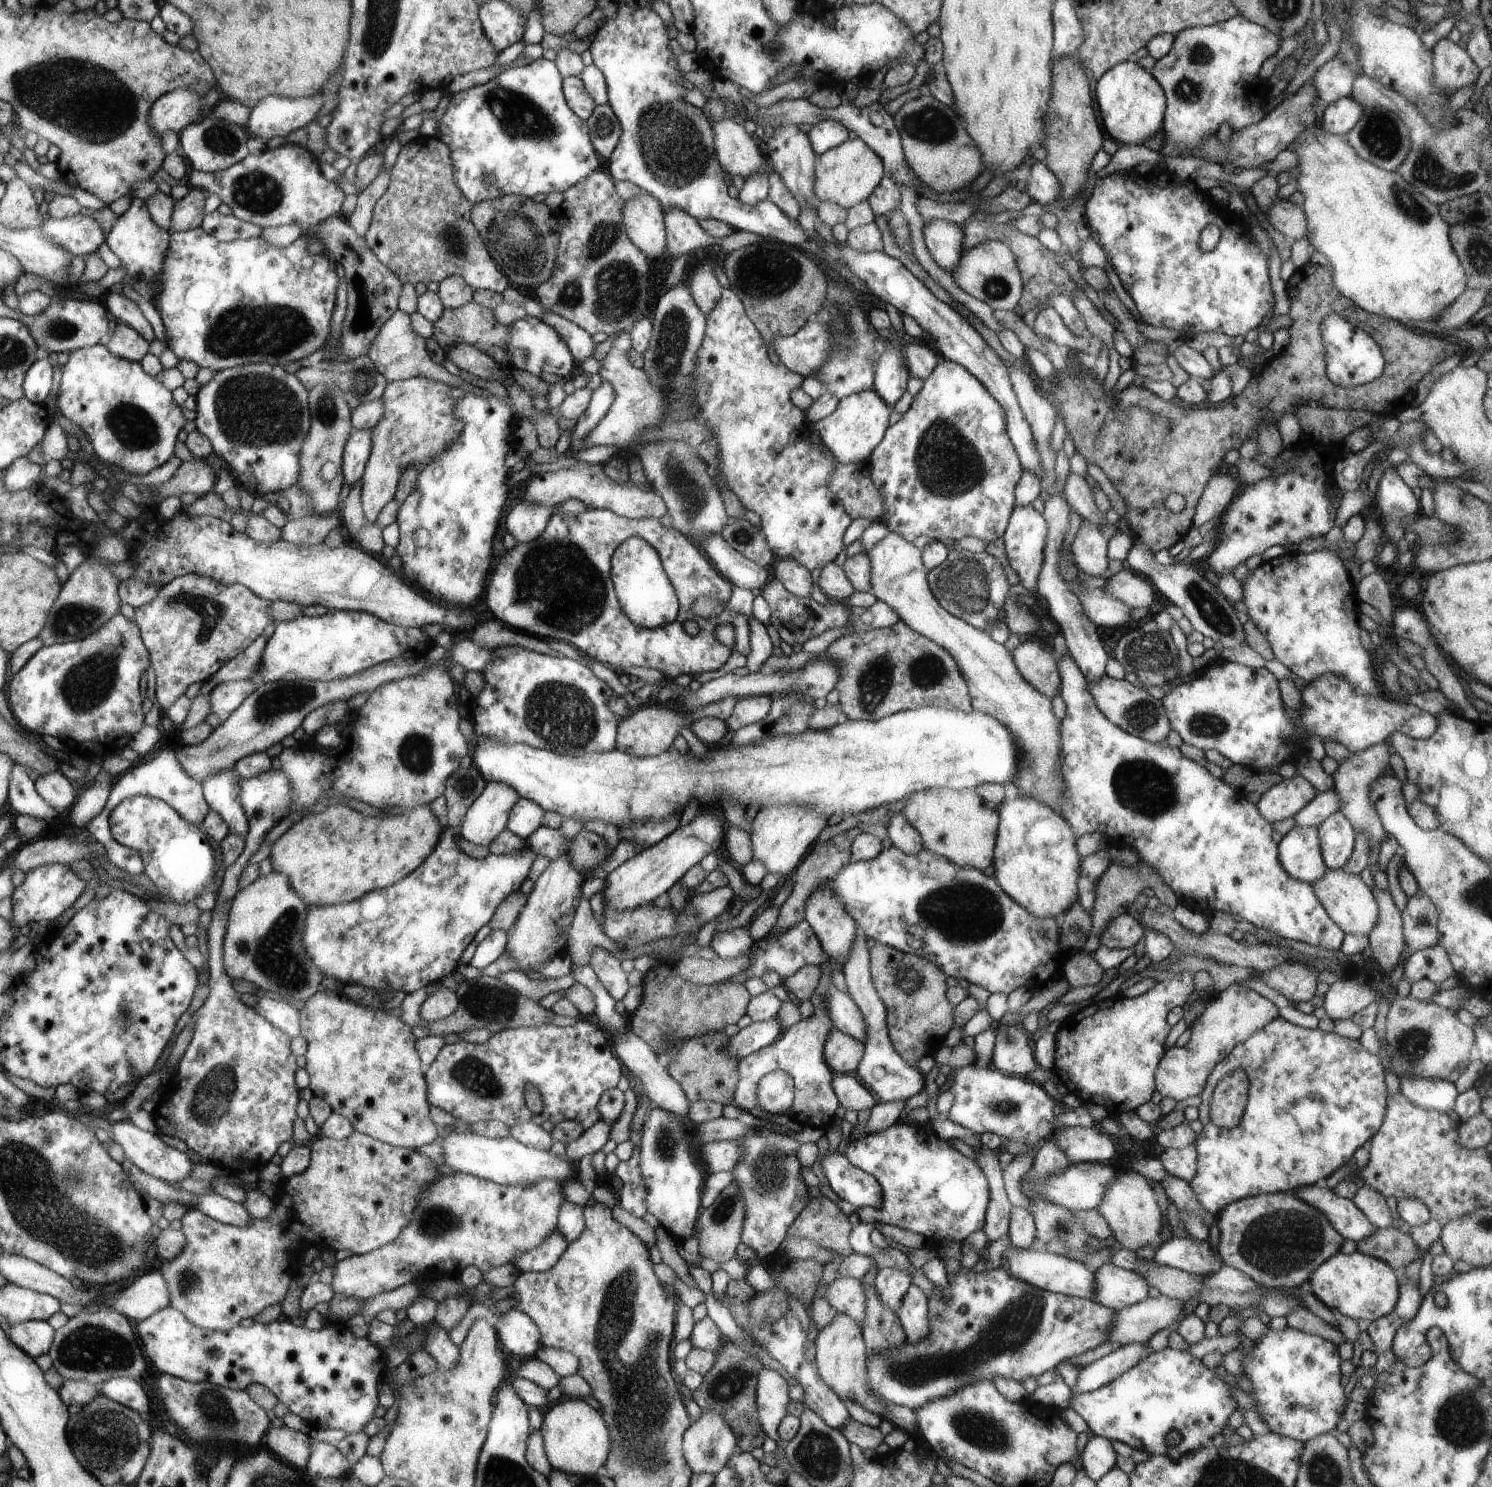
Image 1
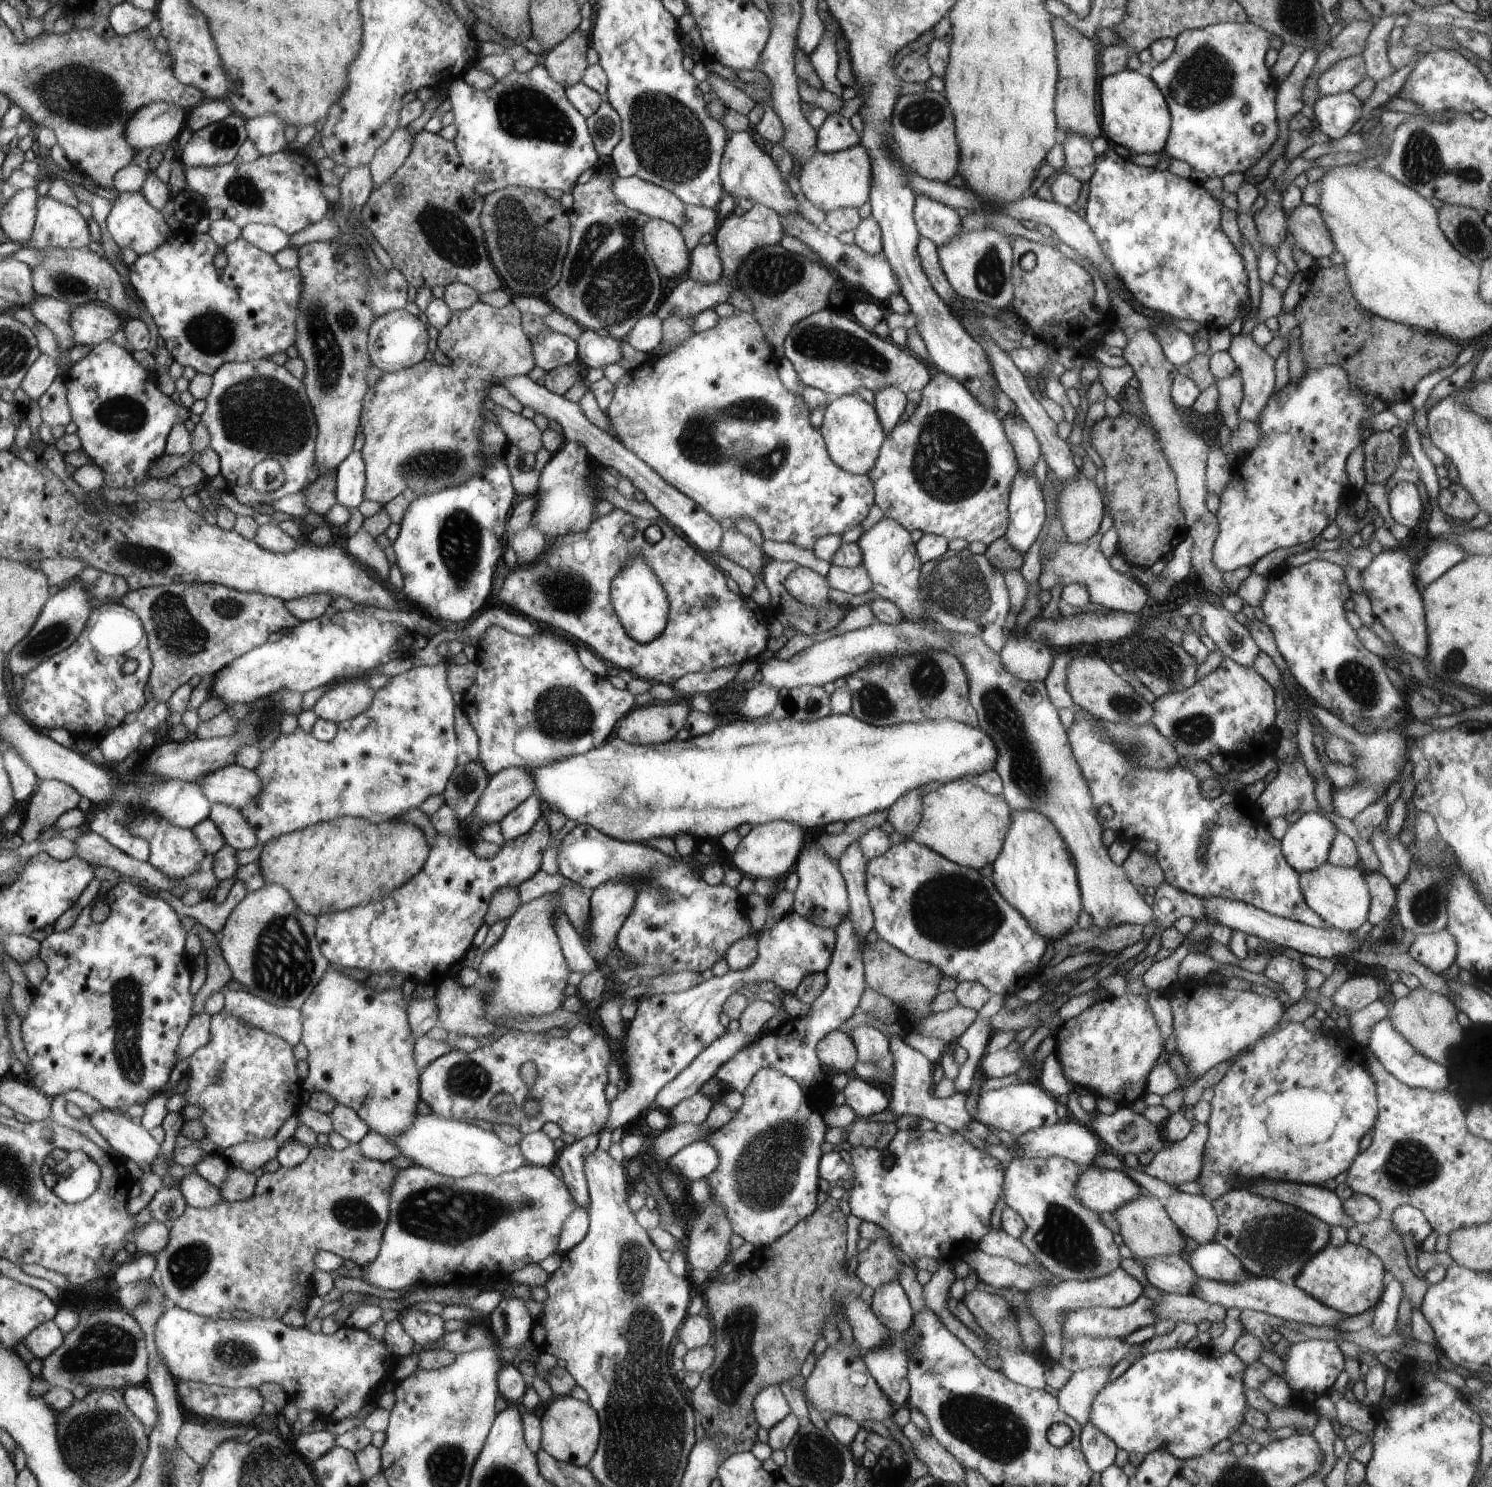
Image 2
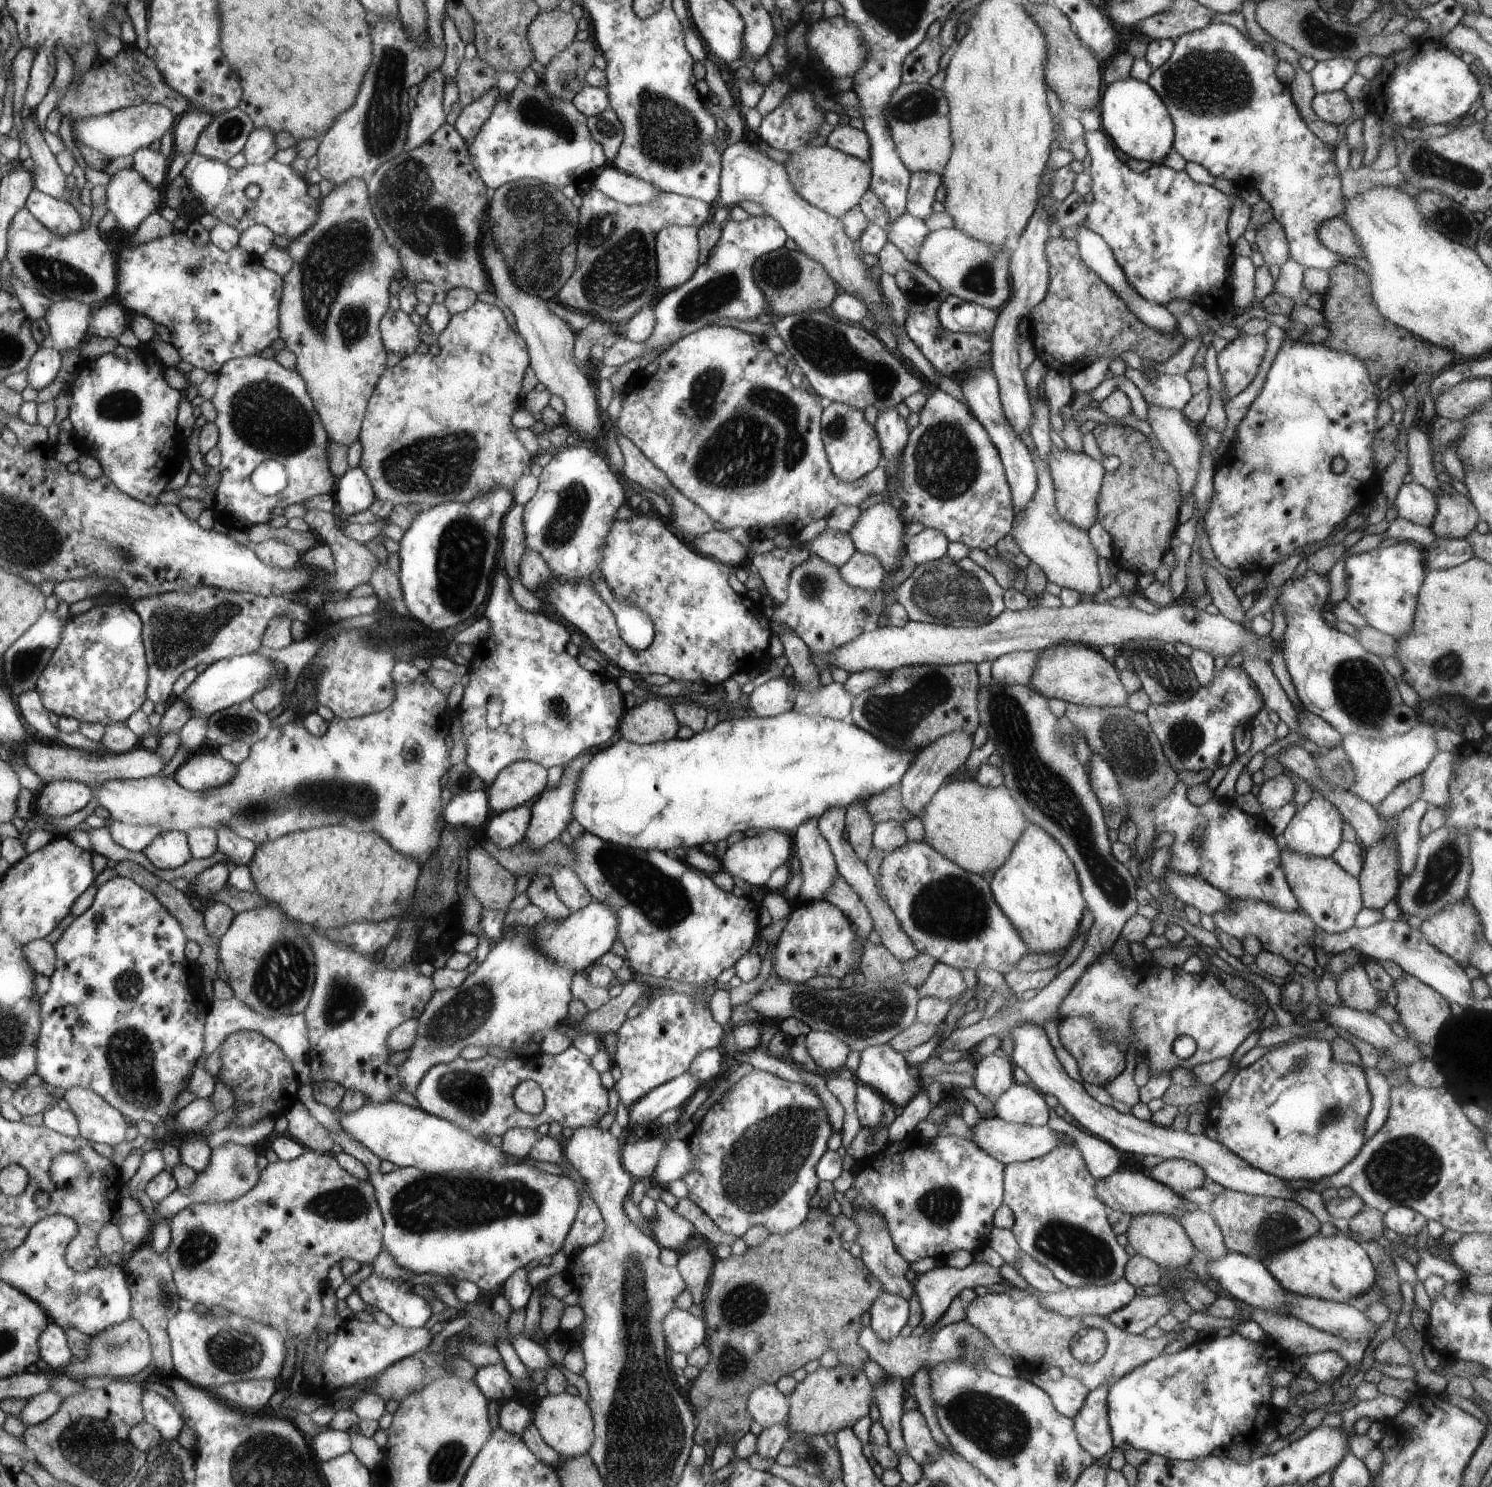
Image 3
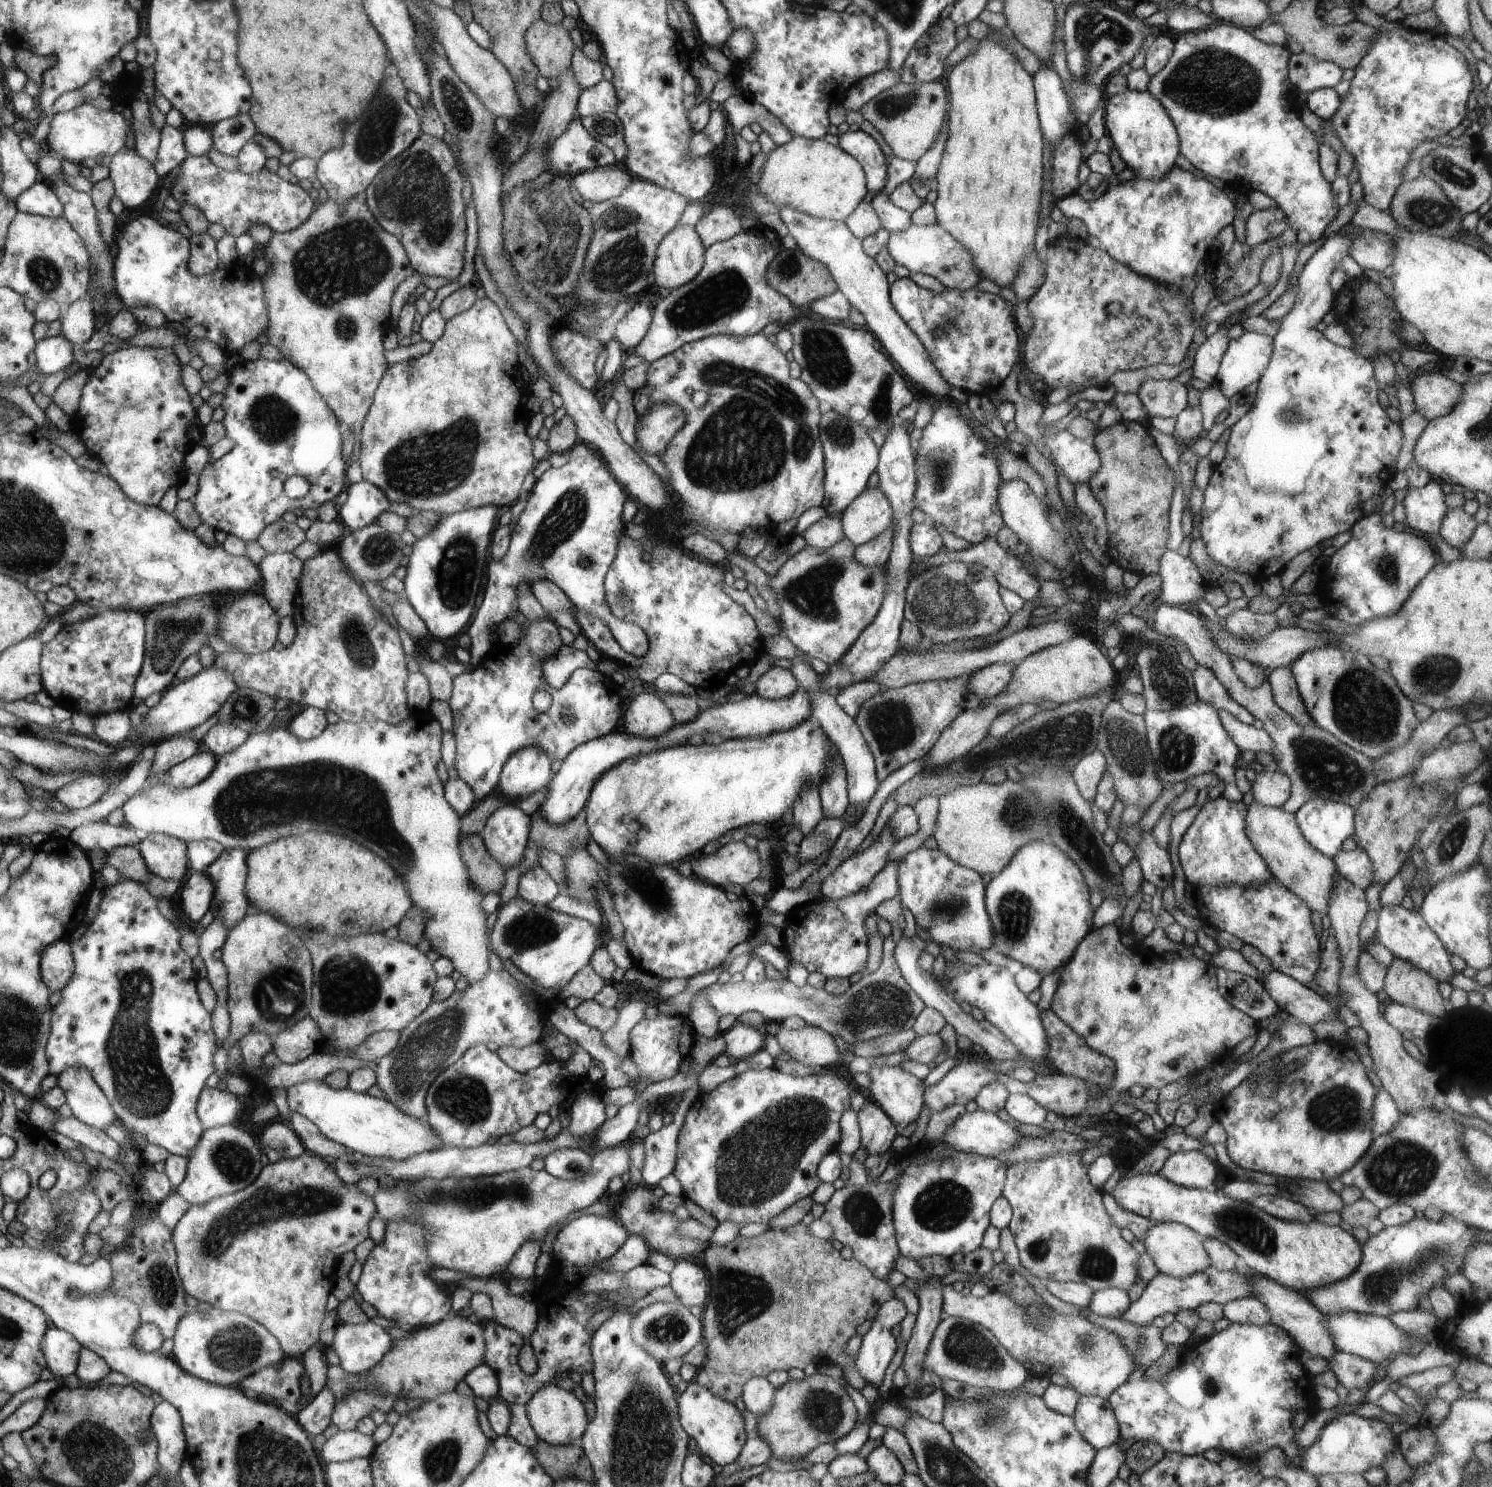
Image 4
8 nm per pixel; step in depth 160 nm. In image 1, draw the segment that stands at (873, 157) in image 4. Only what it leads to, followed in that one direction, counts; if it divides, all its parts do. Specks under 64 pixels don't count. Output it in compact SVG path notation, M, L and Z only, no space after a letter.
M834 119L822 120L814 124L808 133L810 146L813 146L819 157L836 146L842 145L842 142L848 140L848 136L850 132L846 130L844 124Z

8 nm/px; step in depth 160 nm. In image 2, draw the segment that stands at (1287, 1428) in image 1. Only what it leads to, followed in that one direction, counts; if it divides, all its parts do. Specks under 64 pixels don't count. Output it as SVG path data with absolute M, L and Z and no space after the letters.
M1319 1339L1290 1344L1281 1360L1284 1366L1282 1378L1293 1392L1295 1405L1302 1410L1314 1410L1316 1400L1329 1394L1346 1364L1336 1341Z

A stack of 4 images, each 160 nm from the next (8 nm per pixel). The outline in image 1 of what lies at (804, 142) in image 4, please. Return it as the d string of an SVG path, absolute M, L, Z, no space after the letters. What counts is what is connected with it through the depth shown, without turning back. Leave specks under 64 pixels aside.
M854 138L842 142L829 152L822 154L816 162L816 182L814 194L816 199L838 204L848 210L861 202L868 200L872 190L884 178L882 160L876 151L864 140Z

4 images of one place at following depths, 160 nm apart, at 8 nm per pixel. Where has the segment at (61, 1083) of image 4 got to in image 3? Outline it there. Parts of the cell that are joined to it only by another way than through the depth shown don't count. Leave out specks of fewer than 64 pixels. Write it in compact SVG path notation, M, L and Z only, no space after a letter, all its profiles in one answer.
M78 1086L61 1092L61 1097L68 1102L70 1111L78 1120L79 1136L94 1144L98 1142L112 1147L128 1142L126 1135L130 1126L126 1118L98 1094Z

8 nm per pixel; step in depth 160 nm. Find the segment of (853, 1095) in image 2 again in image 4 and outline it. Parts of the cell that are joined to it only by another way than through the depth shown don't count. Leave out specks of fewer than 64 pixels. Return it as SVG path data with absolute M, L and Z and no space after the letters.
M869 1096L857 1113L860 1145L870 1155L886 1154L892 1148L897 1128L890 1116Z

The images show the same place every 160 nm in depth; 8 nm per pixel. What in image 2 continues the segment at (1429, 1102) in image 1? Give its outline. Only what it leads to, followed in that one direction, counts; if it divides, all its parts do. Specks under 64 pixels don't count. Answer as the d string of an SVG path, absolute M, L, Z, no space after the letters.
M1388 1019L1380 1020L1378 1024L1372 1026L1370 1032L1370 1040L1366 1049L1382 1062L1382 1066L1386 1068L1399 1082L1410 1086L1410 1088L1424 1088L1424 1090L1432 1090L1432 1092L1442 1092L1446 1090L1450 1084L1448 1068L1440 1065L1432 1060L1428 1060L1426 1056L1422 1056L1418 1050L1414 1050L1410 1046L1410 1042L1406 1042L1388 1022Z

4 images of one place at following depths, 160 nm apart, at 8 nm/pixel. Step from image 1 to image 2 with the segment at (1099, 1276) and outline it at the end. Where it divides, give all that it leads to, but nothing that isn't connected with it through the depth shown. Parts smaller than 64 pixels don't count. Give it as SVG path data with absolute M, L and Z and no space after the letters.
M1121 1267L1114 1268L1112 1272L1108 1272L1108 1274L1093 1280L1062 1281L1054 1284L1054 1286L1048 1286L1048 1288L1032 1288L1030 1292L1026 1293L1026 1298L1028 1298L1028 1306L1030 1306L1032 1316L1038 1321L1040 1328L1044 1331L1044 1342L1040 1354L1044 1356L1044 1360L1047 1357L1051 1359L1051 1361L1046 1361L1046 1363L1060 1364L1060 1358L1062 1358L1060 1335L1062 1333L1062 1322L1064 1322L1064 1318L1062 1318L1064 1312L1082 1308L1083 1305L1122 1308L1133 1304L1142 1295L1144 1295L1142 1284Z

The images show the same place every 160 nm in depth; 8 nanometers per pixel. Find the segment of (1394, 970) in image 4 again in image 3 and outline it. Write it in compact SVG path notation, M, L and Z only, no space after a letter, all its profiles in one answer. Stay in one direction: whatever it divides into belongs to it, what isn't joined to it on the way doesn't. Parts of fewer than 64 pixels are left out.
M1407 973L1402 974L1402 978L1398 978L1393 986L1398 996L1398 1004L1395 1007L1398 1020L1406 1028L1409 1038L1421 1044L1434 1045L1439 1030L1453 1016L1450 1002L1436 990L1432 990L1430 986Z

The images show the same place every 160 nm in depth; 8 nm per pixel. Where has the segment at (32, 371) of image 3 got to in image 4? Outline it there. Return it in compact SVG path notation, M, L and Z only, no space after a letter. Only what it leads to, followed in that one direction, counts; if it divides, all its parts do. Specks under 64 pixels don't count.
M62 335L38 341L34 349L38 370L45 375L66 370L75 361L72 348L73 344Z

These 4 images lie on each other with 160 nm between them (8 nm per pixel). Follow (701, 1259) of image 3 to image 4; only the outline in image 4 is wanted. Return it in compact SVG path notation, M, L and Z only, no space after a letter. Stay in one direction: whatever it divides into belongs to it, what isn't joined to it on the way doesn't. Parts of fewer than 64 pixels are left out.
M679 1259L672 1270L670 1288L674 1291L677 1303L690 1309L696 1304L704 1304L708 1296L706 1272L692 1260Z

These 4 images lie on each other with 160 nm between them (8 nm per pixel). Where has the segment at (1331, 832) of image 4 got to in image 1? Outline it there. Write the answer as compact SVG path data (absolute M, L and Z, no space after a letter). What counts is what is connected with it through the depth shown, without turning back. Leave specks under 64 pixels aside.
M1295 826L1280 840L1277 848L1278 862L1292 879L1314 884L1329 870L1322 858L1316 826Z

